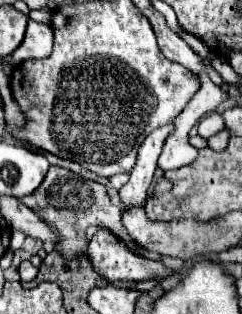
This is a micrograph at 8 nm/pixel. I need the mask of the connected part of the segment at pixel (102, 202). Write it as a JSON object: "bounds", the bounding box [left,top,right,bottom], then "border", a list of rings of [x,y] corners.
{"bounds":[21,166,135,258],"border":[[[51,166],[45,180],[41,182],[41,186],[33,194],[23,198],[21,202],[27,204],[35,214],[39,214],[49,226],[59,230],[59,242],[55,245],[55,250],[65,258],[75,258],[79,252],[87,250],[85,230],[91,224],[101,224],[101,226],[113,230],[113,234],[117,234],[121,240],[125,240],[131,246],[131,250],[135,248],[135,242],[131,242],[125,228],[121,226],[121,210],[109,202],[107,188],[97,182],[83,180],[81,176],[77,176],[65,168]]]}

